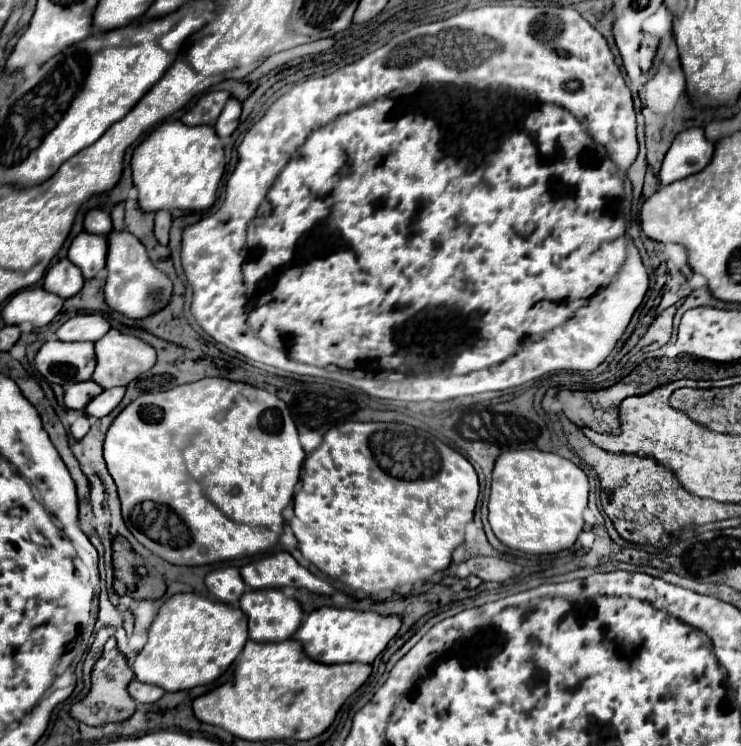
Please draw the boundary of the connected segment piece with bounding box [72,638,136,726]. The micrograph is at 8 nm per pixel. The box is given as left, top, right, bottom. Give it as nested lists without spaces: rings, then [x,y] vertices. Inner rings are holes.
[[[110,638],[104,646],[102,658],[96,662],[92,670],[92,690],[86,698],[72,706],[72,716],[88,726],[104,726],[110,722],[124,722],[128,720],[134,710],[136,702],[128,694],[128,684],[134,680],[134,672],[126,664],[126,656],[116,648],[116,640]]]

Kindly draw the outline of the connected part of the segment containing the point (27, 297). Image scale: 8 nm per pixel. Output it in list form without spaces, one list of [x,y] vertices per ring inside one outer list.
[[[26,288],[10,298],[2,310],[2,318],[6,324],[28,322],[32,326],[46,326],[54,320],[60,308],[60,296],[48,292],[46,288]]]

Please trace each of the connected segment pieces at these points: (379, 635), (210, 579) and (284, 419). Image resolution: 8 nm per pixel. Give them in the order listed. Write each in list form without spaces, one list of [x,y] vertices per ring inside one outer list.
[[[318,608],[310,612],[300,630],[294,634],[296,640],[302,642],[306,654],[322,664],[340,664],[340,662],[372,662],[386,644],[398,634],[402,626],[402,618],[382,616],[378,612],[358,612],[348,608]]]
[[[222,566],[218,570],[212,570],[206,574],[204,582],[210,594],[216,596],[216,600],[232,606],[236,606],[240,596],[246,592],[246,584],[236,566]]]
[[[202,378],[166,392],[138,396],[116,416],[104,442],[104,460],[118,486],[128,530],[150,552],[178,566],[202,566],[268,552],[282,534],[282,510],[292,500],[304,458],[288,406],[266,390],[226,378]]]

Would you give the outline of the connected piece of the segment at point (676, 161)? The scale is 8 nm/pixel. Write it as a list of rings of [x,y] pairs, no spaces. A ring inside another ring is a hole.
[[[688,128],[680,132],[660,168],[660,184],[670,184],[690,174],[700,172],[714,154],[714,144],[708,142],[704,128]]]

